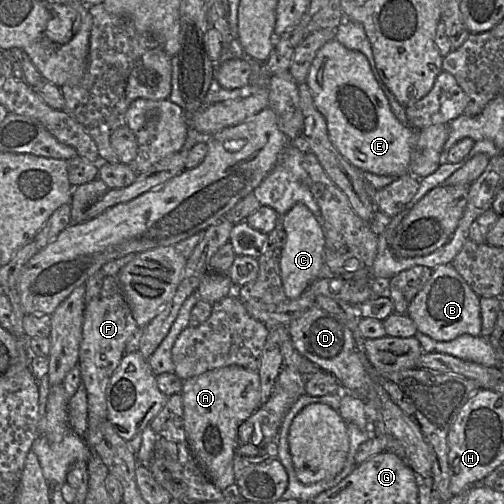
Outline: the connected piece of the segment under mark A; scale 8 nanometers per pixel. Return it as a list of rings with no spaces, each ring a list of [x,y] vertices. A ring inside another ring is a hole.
[[[231,365],[215,368],[183,381],[180,394],[183,398],[183,427],[189,448],[198,466],[218,489],[234,489],[238,428],[262,406],[259,372]]]

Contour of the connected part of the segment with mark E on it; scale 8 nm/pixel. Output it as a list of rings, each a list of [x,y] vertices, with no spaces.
[[[336,38],[328,41],[317,51],[306,83],[316,107],[326,119],[329,138],[343,157],[363,172],[393,177],[409,173],[417,131],[408,124],[402,124],[395,117],[363,53],[346,48]]]

